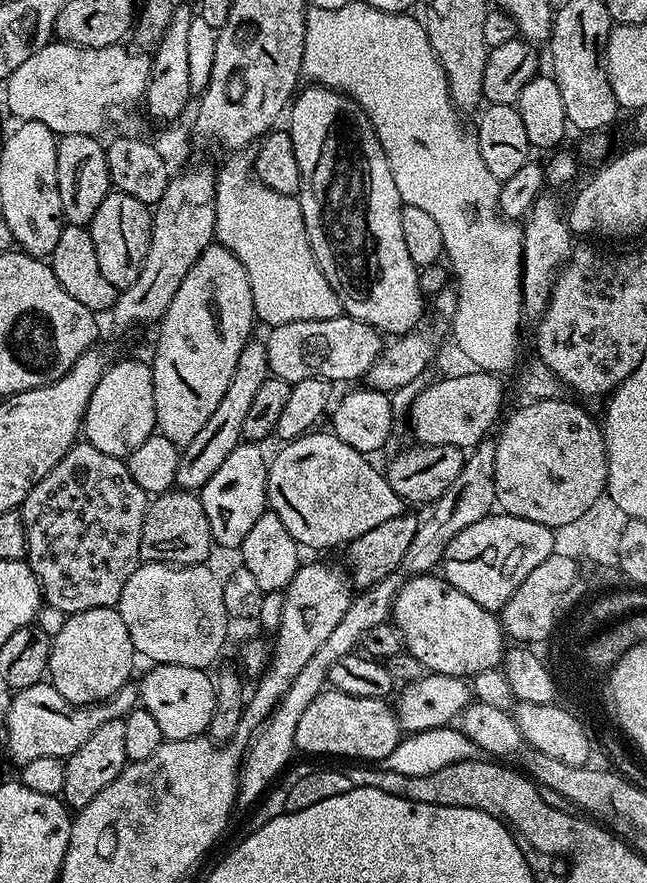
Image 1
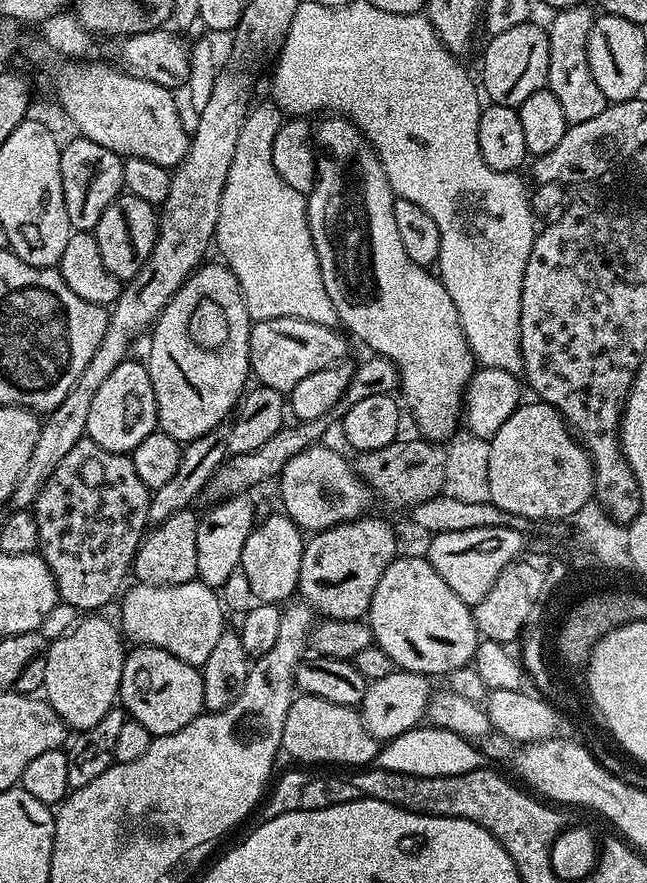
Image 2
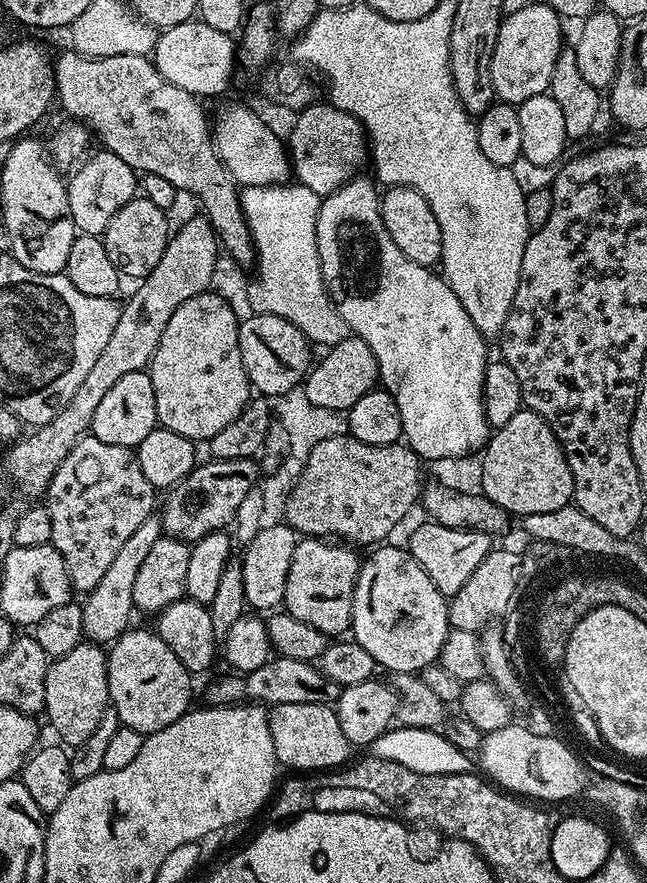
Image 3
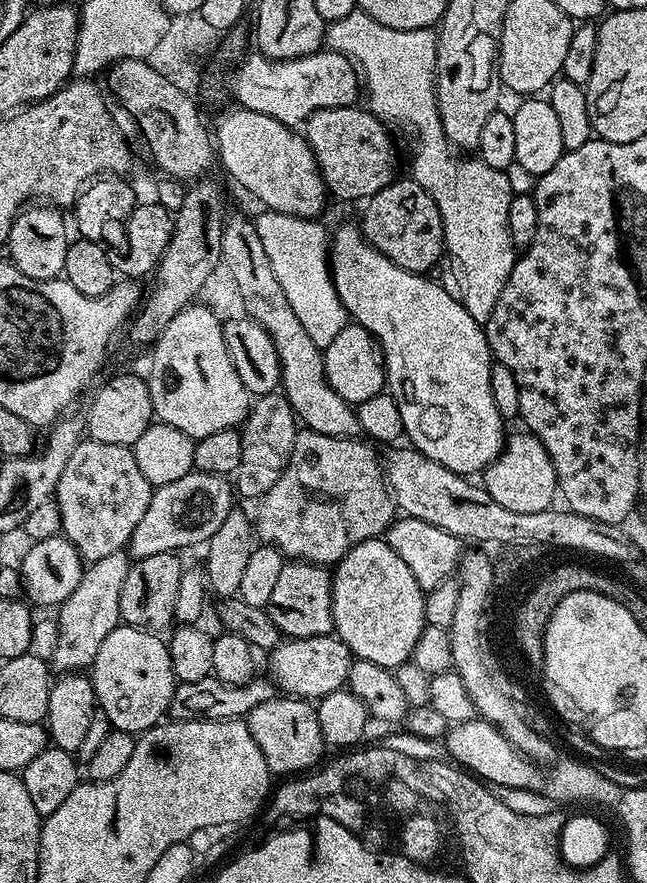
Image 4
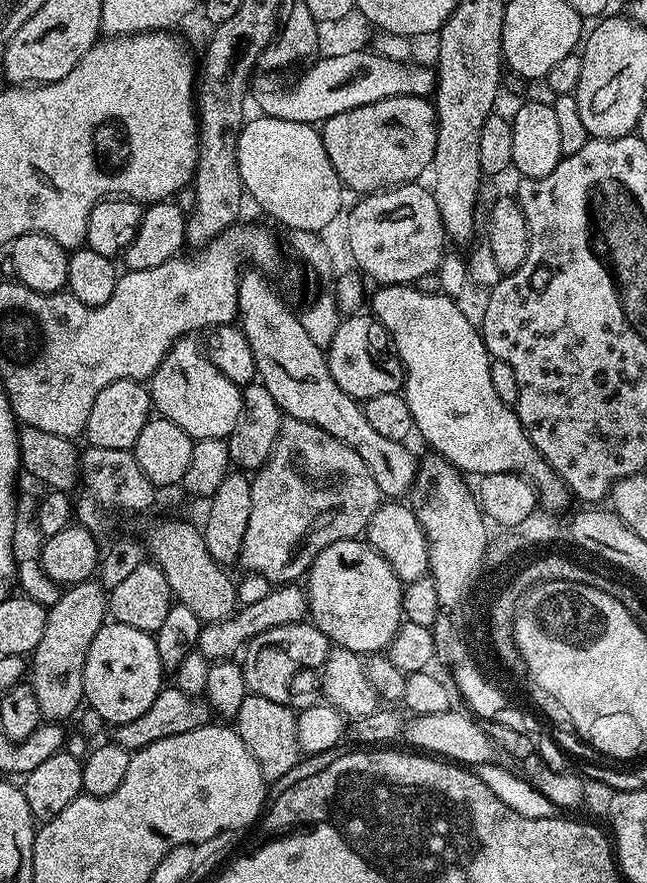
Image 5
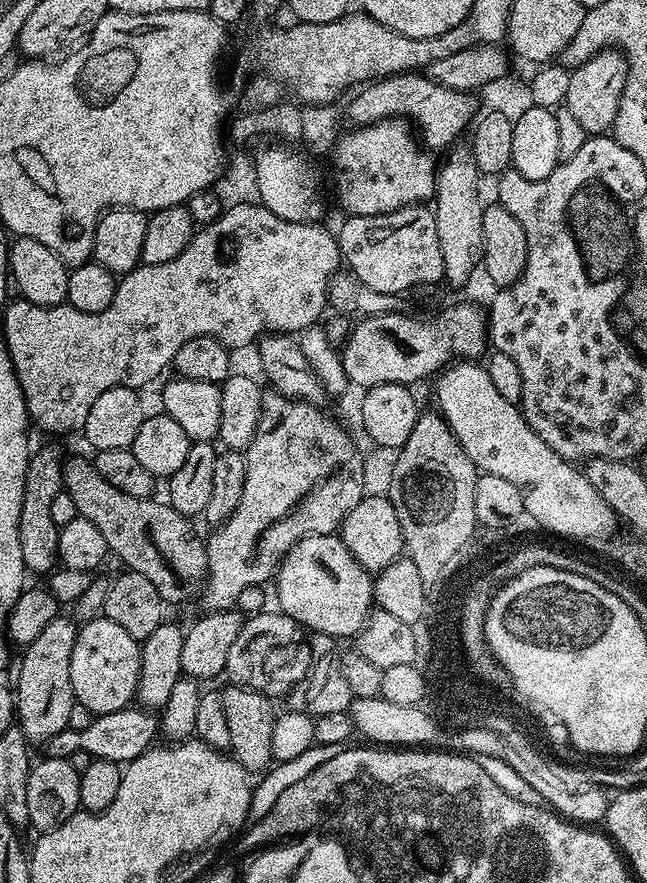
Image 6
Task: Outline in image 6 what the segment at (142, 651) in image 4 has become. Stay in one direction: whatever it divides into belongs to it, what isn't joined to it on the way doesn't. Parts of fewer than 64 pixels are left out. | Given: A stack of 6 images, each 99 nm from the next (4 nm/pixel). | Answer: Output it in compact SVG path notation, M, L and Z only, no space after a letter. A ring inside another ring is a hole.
M101 614L95 620L79 625L74 654L70 654L70 680L74 686L76 702L86 706L93 716L114 714L116 710L129 707L137 699L140 681L142 679L142 661L140 658L141 641L130 638L118 622L110 622L107 616Z

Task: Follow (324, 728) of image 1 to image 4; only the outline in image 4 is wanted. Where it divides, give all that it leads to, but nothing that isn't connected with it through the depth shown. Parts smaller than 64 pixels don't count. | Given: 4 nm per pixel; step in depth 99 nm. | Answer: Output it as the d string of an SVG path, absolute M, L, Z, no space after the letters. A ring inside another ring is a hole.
M278 694L270 702L261 702L250 710L246 718L258 750L266 758L269 773L304 774L321 763L320 755L326 751L322 726L318 726L316 704L287 694Z

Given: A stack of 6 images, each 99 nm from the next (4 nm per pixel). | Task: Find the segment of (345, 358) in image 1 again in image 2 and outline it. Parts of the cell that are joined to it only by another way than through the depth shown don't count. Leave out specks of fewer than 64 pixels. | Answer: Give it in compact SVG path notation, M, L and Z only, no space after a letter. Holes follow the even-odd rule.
M270 318L255 321L250 330L250 358L248 366L253 377L256 376L265 388L273 388L285 394L291 393L302 378L314 374L314 370L326 370L326 366L334 366L345 359L348 352L349 337L336 328L318 326L318 322L306 322L302 318Z

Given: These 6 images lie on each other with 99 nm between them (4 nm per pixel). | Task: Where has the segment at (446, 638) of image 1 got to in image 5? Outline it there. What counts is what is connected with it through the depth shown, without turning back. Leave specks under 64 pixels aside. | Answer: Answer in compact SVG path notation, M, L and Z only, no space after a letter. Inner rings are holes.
M363 539L343 540L326 546L326 550L322 550L309 566L307 580L308 616L335 647L359 654L380 654L392 643L404 620L404 584L394 574L390 562L386 562L386 558Z

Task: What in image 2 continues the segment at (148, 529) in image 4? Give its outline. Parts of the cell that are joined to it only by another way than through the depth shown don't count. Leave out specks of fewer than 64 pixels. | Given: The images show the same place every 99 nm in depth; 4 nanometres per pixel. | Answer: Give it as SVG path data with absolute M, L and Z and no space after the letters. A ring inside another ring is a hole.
M368 354L365 357L360 365L357 363L353 367L350 386L346 386L342 398L328 411L327 416L289 423L280 428L278 434L274 434L274 438L270 438L270 442L266 442L266 446L258 446L258 450L245 456L232 456L227 462L221 464L217 472L208 479L208 484L202 493L203 499L205 501L208 499L208 502L227 500L230 496L247 493L249 491L247 488L252 488L255 484L270 479L271 476L273 478L279 477L283 468L295 455L302 454L312 445L319 445L325 439L323 436L328 432L328 423L331 420L343 421L350 406L358 406L358 402L363 402L365 398L393 395L400 386L400 371L396 369L396 364L390 362L390 358L385 356Z

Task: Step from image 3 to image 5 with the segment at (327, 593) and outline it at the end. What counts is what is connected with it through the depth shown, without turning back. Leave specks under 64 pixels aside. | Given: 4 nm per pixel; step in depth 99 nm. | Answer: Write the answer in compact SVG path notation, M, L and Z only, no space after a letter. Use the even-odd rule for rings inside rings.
M296 582L281 584L269 590L266 598L262 598L262 602L243 605L239 610L233 612L227 620L220 620L216 624L204 624L200 630L198 651L201 652L209 662L227 660L235 657L252 637L262 634L274 626L299 624L307 616L307 591Z

